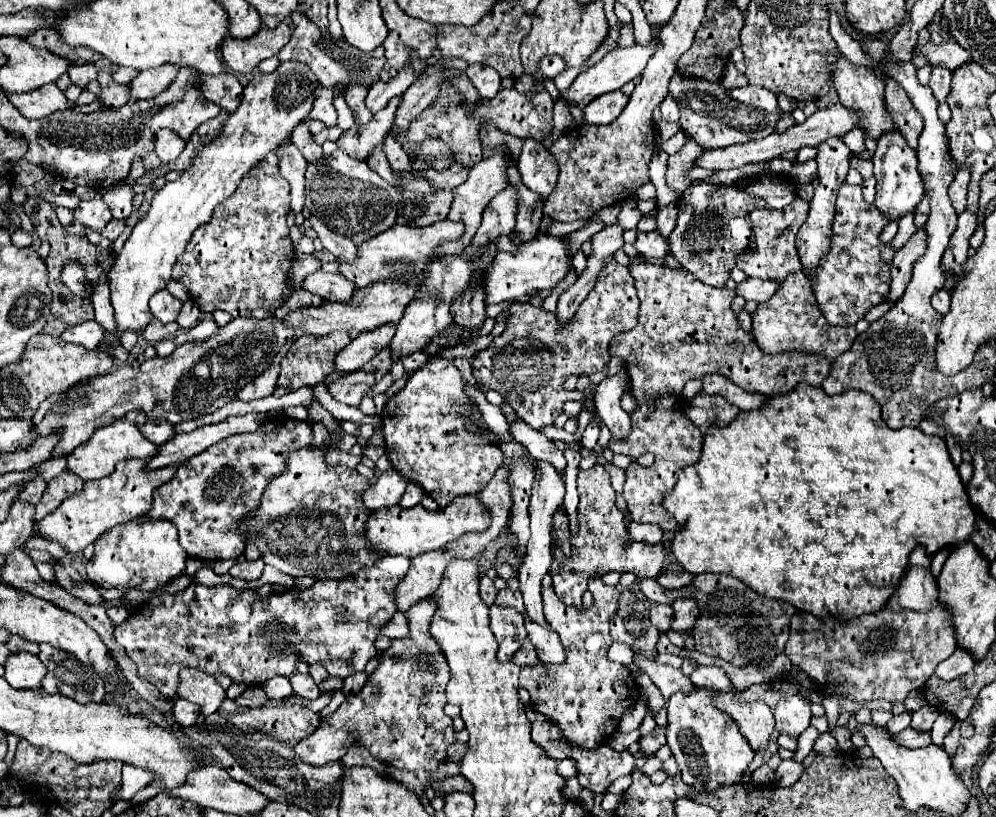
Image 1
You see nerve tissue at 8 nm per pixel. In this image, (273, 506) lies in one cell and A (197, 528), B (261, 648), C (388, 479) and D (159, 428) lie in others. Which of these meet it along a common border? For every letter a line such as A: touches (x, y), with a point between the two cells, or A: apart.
A: touches (265, 490)
B: touches (352, 575)
C: touches (363, 500)
D: apart

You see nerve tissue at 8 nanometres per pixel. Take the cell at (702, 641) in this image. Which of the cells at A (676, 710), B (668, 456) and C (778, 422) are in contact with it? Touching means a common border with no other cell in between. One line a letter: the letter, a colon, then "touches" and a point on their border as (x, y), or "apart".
A: apart
B: apart
C: touches (749, 587)

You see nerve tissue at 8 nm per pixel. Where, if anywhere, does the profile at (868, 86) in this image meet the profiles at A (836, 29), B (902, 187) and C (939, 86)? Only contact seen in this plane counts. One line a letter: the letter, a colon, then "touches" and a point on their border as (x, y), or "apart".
A: touches (854, 63)
B: touches (886, 133)
C: apart

